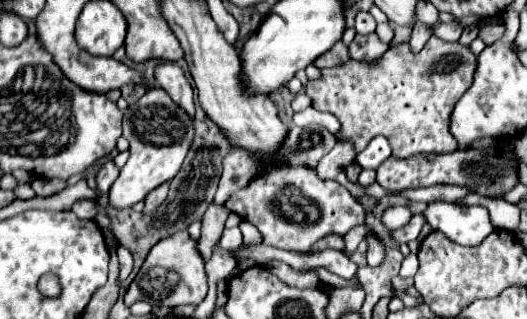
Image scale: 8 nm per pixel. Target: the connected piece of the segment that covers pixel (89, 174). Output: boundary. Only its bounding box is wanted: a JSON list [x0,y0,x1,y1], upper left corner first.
[66,156,112,196]

